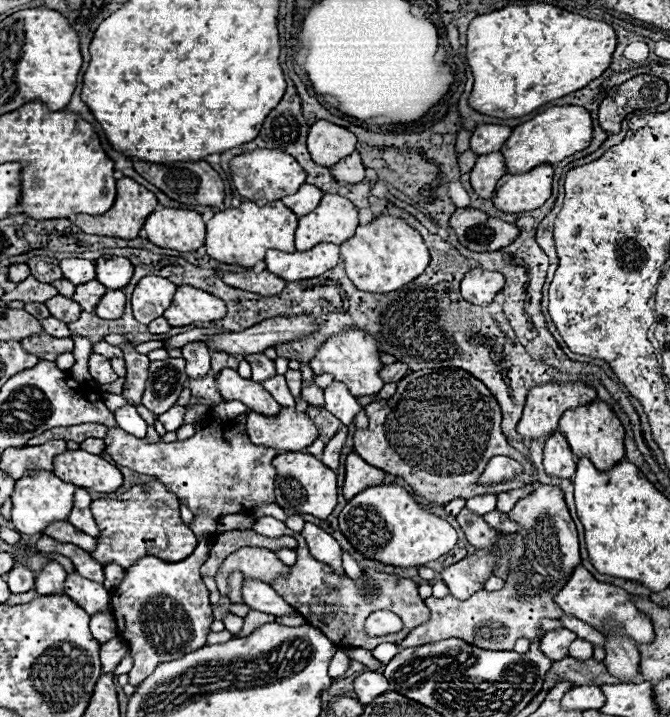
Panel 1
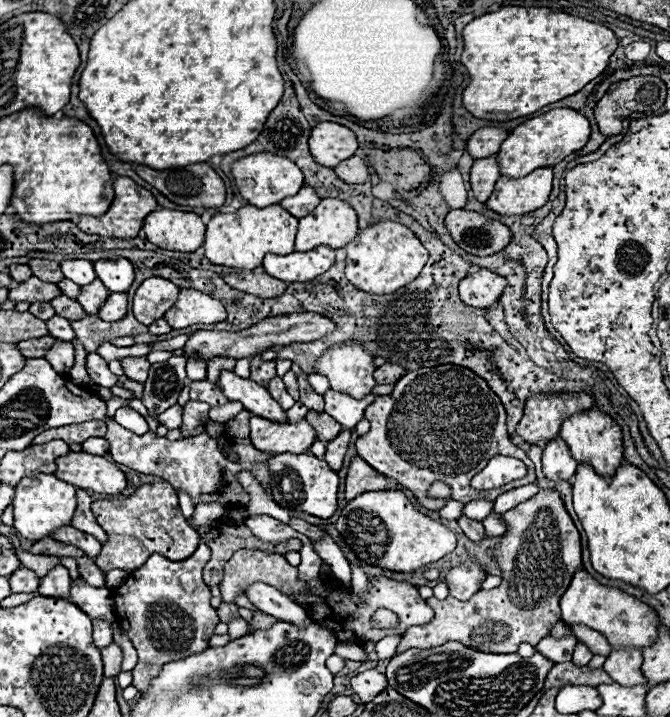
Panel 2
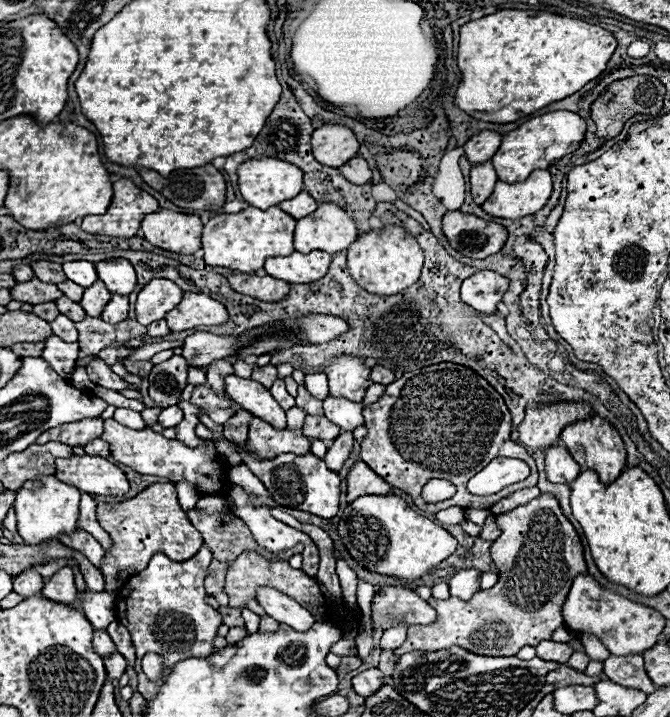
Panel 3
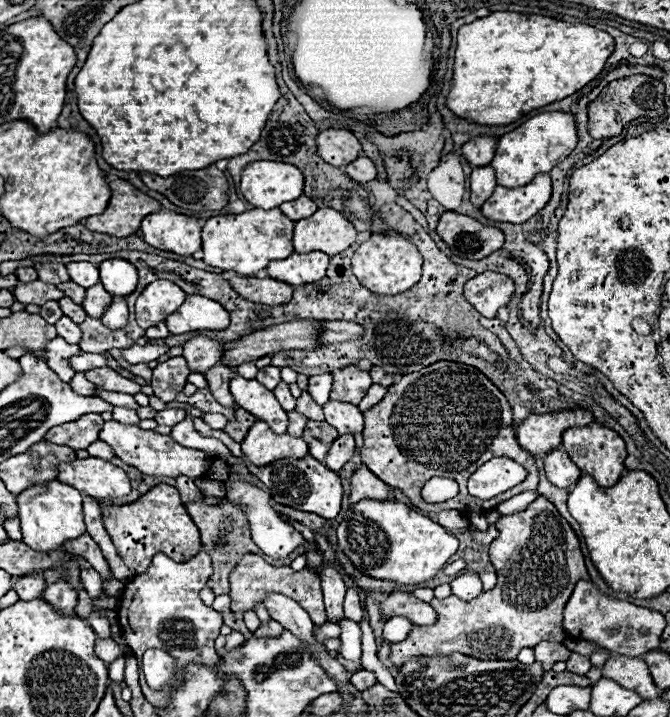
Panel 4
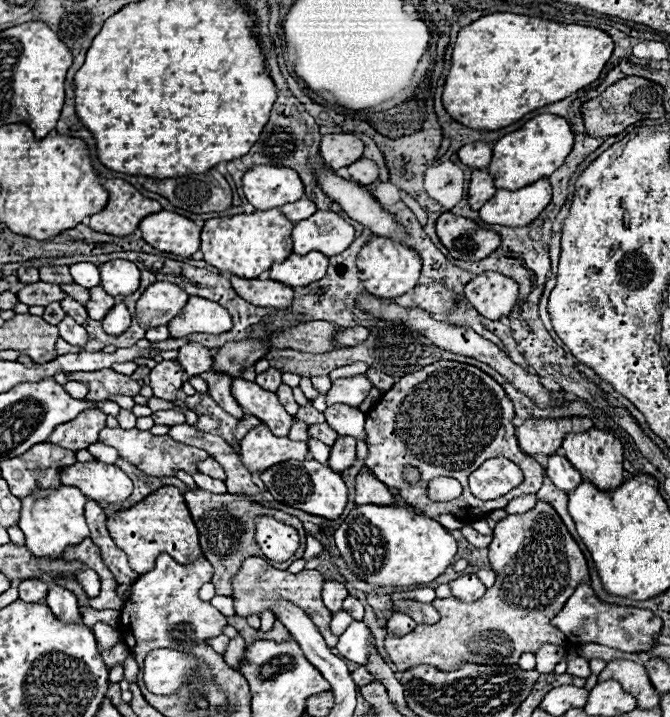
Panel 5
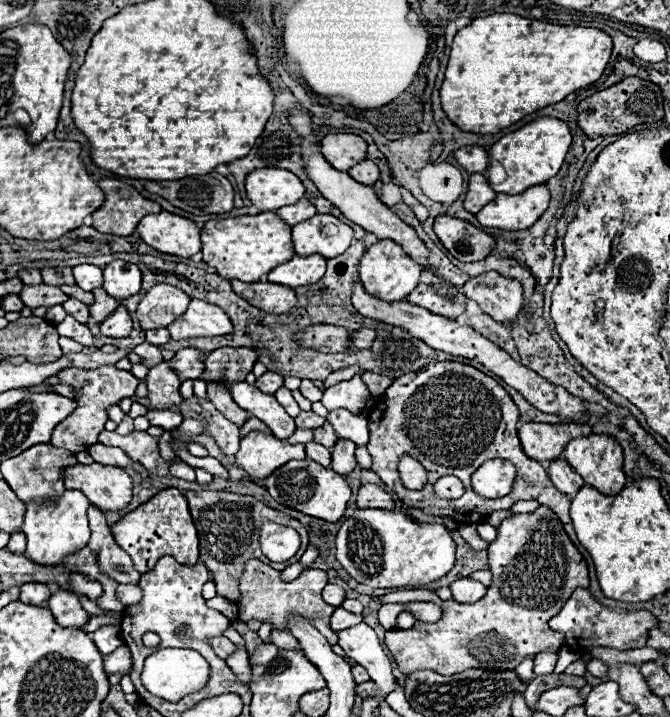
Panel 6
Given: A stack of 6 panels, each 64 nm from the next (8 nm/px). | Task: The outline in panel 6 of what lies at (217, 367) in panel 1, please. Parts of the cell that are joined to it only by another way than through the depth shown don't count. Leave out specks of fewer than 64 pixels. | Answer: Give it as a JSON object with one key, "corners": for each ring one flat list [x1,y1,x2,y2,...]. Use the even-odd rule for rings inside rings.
{"corners":[[208,382,208,398,216,404,216,408,218,408,224,416,228,416,228,420,232,420,232,422,238,424,238,426,242,426,242,424,250,418,250,414,244,412,244,410,232,400,226,382,224,382,224,384,222,384,222,382]]}

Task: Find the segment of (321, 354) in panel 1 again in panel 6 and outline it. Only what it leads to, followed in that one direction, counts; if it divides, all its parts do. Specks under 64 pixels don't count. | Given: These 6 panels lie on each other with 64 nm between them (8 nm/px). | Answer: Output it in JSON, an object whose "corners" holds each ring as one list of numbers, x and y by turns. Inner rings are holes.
{"corners":[[356,374,352,380,344,380,344,382,338,382,330,388,326,388,324,396,322,396,322,404,328,410,348,408,350,412,360,412,368,400,368,396,370,396,368,386,362,382,360,374]]}

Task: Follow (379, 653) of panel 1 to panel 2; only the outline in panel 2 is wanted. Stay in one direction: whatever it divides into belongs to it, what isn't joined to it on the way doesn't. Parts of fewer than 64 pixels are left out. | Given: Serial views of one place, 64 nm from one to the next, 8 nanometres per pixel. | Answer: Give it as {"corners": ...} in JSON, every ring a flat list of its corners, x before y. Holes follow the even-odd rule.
{"corners":[[390,636,390,638,384,638,376,644,376,654,380,660,384,658,392,658,396,654,396,648,400,644,400,636]]}

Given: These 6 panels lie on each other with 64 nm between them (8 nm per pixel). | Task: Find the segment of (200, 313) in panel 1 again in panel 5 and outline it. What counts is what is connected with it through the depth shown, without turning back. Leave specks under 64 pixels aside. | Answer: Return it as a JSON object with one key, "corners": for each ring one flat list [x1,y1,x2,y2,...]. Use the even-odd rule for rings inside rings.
{"corners":[[190,296,186,306,180,310,180,314,168,322,168,330,172,338,182,338,194,332,222,334,228,332,230,328,232,328,232,320,228,310,200,296]]}

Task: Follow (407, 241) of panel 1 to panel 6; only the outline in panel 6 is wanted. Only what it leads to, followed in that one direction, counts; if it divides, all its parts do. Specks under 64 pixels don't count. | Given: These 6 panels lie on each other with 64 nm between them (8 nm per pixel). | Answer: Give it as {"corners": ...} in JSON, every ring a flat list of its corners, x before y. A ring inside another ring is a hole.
{"corners":[[378,240,364,252,358,272,360,272,360,280,364,284,364,290,370,296,380,298,384,302,398,302,402,298,406,298,418,286,422,266,418,262,414,262,412,256,402,250,400,244,396,244,392,240]]}

